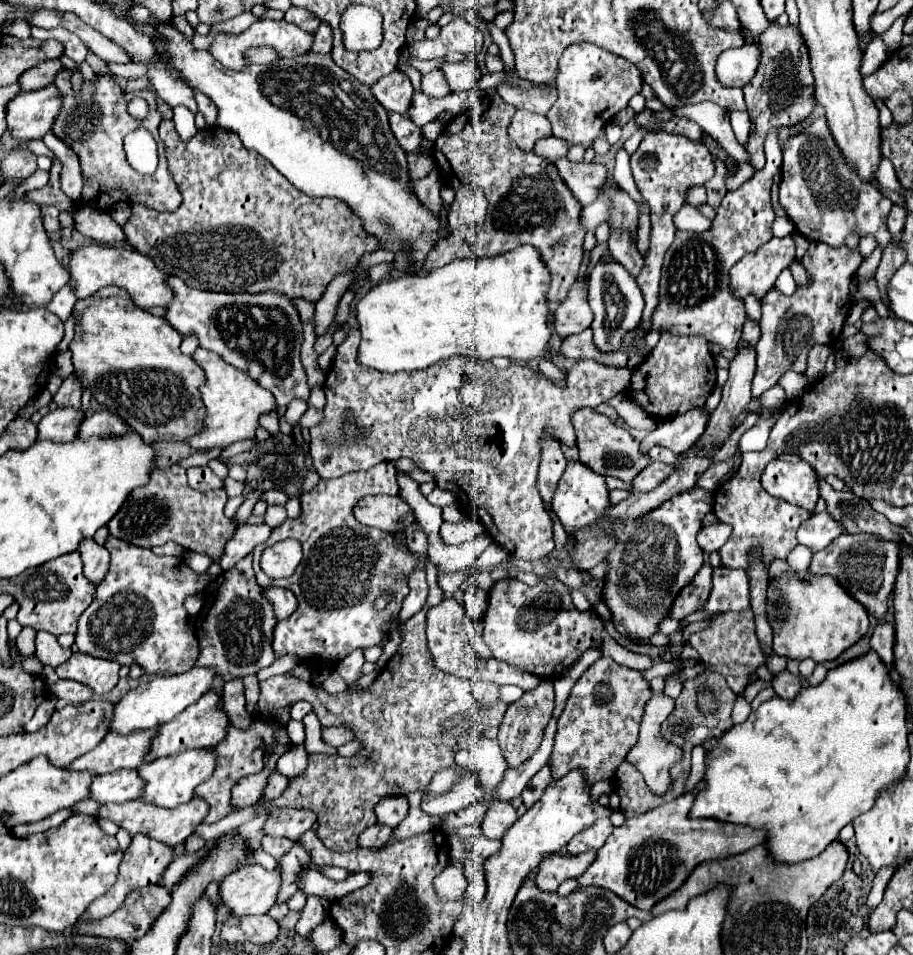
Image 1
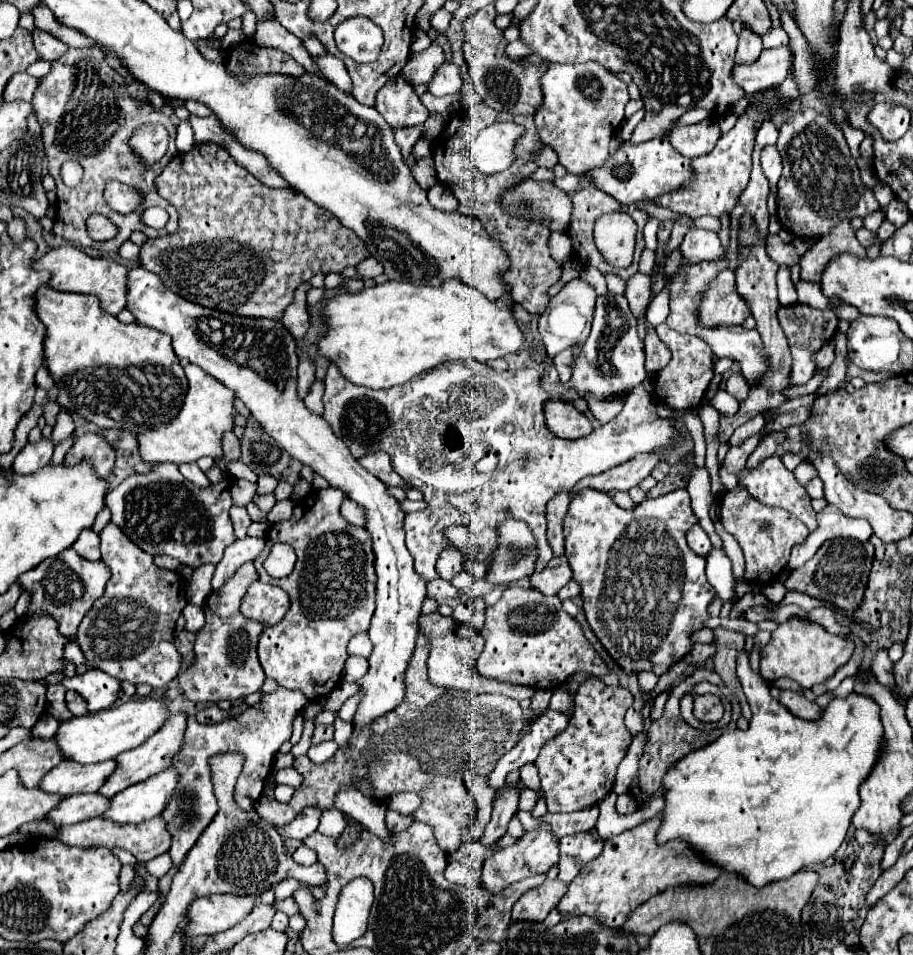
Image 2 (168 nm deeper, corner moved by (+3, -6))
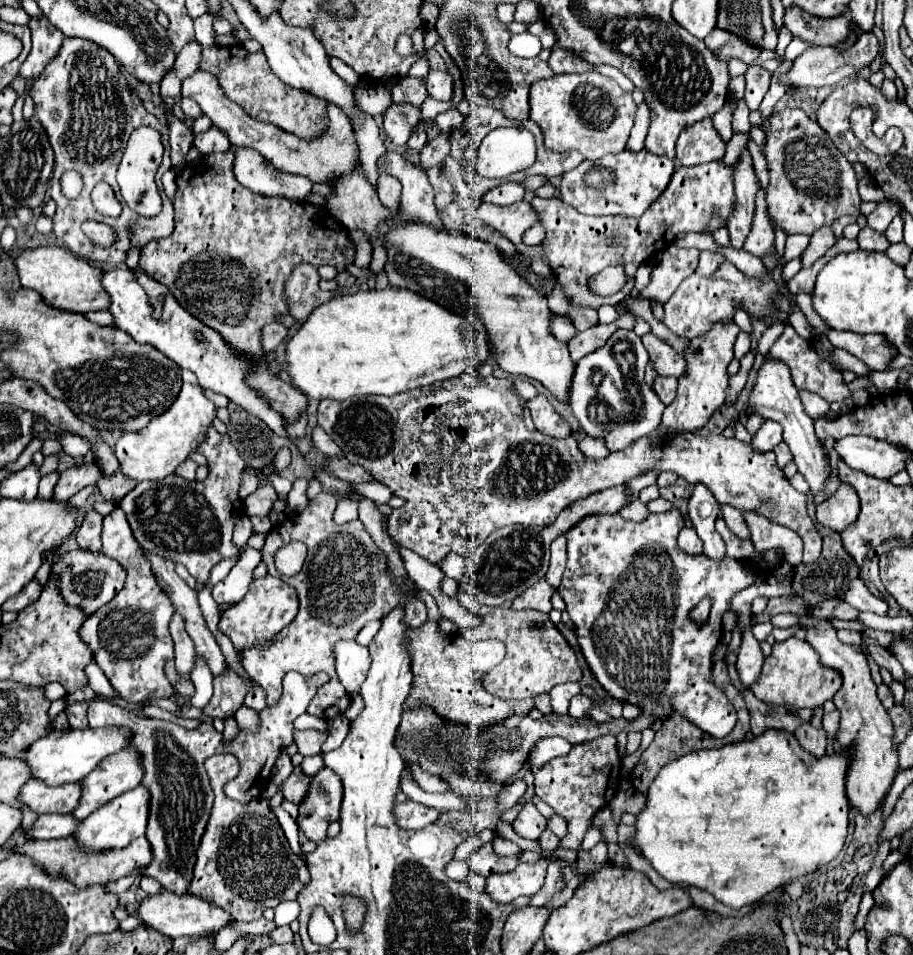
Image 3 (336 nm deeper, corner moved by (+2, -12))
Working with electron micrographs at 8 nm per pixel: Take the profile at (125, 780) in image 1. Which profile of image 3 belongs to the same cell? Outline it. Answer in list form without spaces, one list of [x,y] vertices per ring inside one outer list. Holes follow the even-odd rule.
[[[62,814],[62,816],[38,816],[34,822],[32,838],[34,840],[48,840],[48,838],[64,838],[74,832],[74,828],[80,824],[80,820],[74,814]]]

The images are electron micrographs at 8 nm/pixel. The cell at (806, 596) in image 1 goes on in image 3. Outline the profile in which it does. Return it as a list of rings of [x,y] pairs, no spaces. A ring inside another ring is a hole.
[[[790,636],[784,642],[774,642],[772,654],[764,660],[762,674],[758,682],[752,686],[752,692],[756,698],[780,706],[794,706],[794,708],[816,708],[822,706],[826,700],[830,700],[842,684],[842,676],[838,670],[826,668],[820,660],[818,654],[810,644],[804,640],[798,640]]]

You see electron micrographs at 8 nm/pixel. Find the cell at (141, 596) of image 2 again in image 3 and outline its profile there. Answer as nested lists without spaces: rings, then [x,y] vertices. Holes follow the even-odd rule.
[[[114,508],[104,518],[102,552],[112,560],[126,560],[126,584],[122,592],[118,592],[106,606],[96,610],[82,624],[82,642],[88,644],[96,664],[102,668],[122,700],[130,704],[142,704],[148,698],[168,698],[172,696],[172,686],[166,680],[164,664],[166,660],[174,658],[174,644],[168,632],[170,618],[174,616],[174,606],[160,590],[150,562],[144,558],[120,508]]]

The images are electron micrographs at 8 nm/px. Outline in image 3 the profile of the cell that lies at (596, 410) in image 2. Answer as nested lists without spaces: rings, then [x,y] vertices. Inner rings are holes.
[[[590,436],[580,440],[580,450],[586,452],[588,458],[604,458],[606,454],[610,454],[610,450],[606,448],[606,444],[602,444],[602,440],[594,440]]]

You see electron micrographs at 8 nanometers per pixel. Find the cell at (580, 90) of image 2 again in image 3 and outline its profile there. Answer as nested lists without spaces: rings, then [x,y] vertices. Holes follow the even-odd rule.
[[[598,72],[556,74],[534,82],[530,88],[530,118],[542,128],[546,148],[554,152],[576,150],[586,160],[622,152],[634,124],[634,114],[636,104],[632,94]]]

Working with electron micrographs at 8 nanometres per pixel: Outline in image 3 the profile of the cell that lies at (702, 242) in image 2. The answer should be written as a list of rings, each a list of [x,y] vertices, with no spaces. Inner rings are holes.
[[[734,304],[734,322],[740,326],[740,330],[750,332],[750,316],[746,314],[746,310],[740,304]]]

